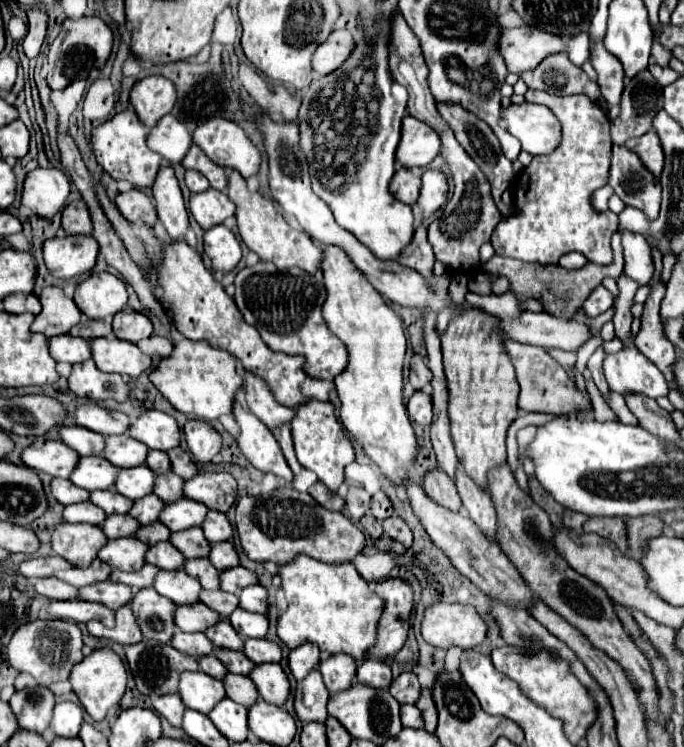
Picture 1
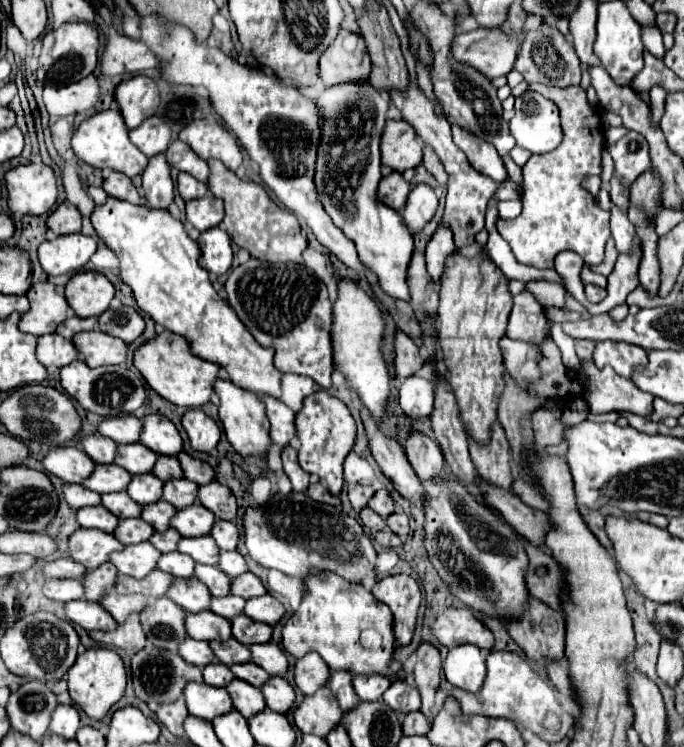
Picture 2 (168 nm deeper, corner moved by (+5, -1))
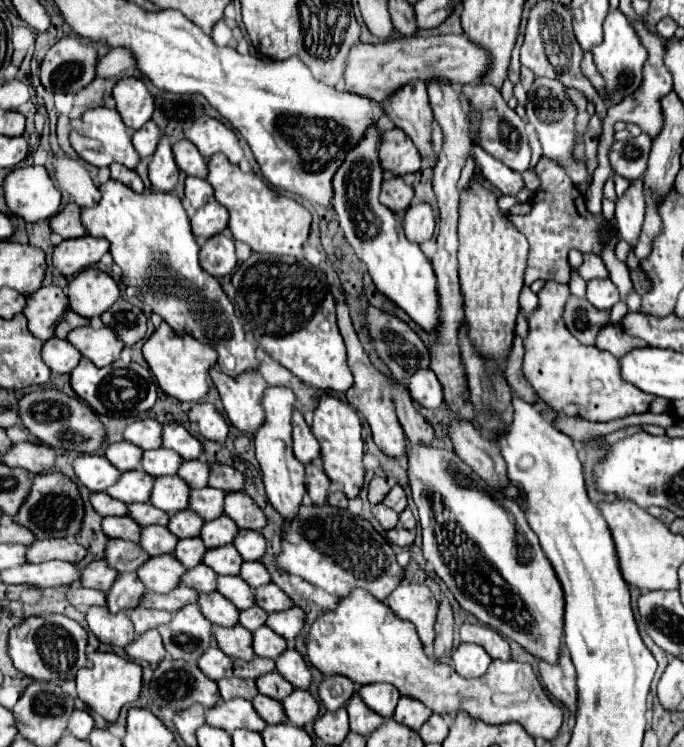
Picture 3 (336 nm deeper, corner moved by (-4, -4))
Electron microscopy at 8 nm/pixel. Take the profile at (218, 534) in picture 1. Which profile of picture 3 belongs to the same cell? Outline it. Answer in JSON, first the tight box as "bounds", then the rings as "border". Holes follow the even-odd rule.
{"bounds":[233,529,267,561],"border":[[[241,529],[233,545],[237,547],[237,551],[245,561],[261,561],[261,557],[267,551],[267,541],[259,531]]]}

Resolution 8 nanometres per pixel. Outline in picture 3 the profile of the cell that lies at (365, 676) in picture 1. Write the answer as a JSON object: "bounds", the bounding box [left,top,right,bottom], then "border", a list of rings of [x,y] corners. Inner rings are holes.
{"bounds":[359,683,399,717],"border":[[[371,683],[371,685],[363,685],[359,691],[361,699],[365,701],[365,705],[369,705],[369,709],[373,709],[375,713],[379,713],[381,717],[391,717],[395,711],[395,705],[399,701],[399,693],[393,685],[389,683]]]}

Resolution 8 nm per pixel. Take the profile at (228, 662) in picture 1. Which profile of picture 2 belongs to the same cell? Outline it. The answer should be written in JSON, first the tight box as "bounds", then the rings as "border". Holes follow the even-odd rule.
{"bounds":[230,662,270,688],"border":[[[254,662],[236,664],[236,666],[230,666],[230,670],[234,672],[234,676],[236,676],[236,678],[240,678],[240,680],[244,680],[244,682],[248,682],[248,684],[256,686],[256,688],[260,688],[260,686],[270,678],[270,676],[268,676],[268,672],[260,670],[260,666],[256,666]]]}

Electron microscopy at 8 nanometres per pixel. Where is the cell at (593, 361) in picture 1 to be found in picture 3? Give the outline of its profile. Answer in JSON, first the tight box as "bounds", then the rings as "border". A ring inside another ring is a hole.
{"bounds":[563,295,609,345],"border":[[[569,295],[565,303],[563,319],[567,323],[567,329],[583,343],[593,345],[597,331],[609,323],[609,309],[601,311],[595,305],[589,305],[587,299]]]}

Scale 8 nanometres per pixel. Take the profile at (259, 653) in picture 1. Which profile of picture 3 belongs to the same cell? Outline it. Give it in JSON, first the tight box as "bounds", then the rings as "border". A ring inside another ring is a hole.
{"bounds":[277,649,311,689],"border":[[[287,649],[277,661],[277,671],[295,687],[309,689],[311,685],[311,671],[297,649]]]}

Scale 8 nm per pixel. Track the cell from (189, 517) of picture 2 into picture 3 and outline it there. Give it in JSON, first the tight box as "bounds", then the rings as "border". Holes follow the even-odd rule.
{"bounds":[201,515,237,549],"border":[[[221,515],[215,521],[207,521],[201,531],[201,539],[205,541],[207,549],[217,549],[221,545],[233,543],[233,537],[237,537],[237,525],[227,515]]]}

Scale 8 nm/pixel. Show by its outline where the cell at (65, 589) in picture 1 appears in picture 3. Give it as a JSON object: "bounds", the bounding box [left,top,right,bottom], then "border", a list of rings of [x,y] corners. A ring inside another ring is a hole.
{"bounds":[67,585,105,607],"border":[[[73,585],[67,593],[67,599],[75,607],[93,607],[93,605],[105,605],[105,593],[97,589],[87,589],[81,585]]]}

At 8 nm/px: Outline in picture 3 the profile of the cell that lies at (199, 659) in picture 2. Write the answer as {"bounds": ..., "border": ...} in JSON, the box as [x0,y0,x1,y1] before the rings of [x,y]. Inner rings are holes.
{"bounds":[199,645,233,681],"border":[[[211,645],[211,649],[205,651],[205,655],[199,659],[199,669],[213,681],[233,677],[233,659],[217,649],[217,645]]]}

